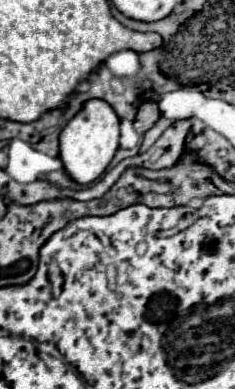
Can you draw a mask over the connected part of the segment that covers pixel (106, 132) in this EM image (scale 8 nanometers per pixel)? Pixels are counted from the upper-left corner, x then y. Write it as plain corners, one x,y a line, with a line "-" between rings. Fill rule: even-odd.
100,98
84,102
80,112
64,126
60,134
60,158
66,172
78,184
94,182
114,158
118,150
118,138
120,138
120,118
114,112
114,108

